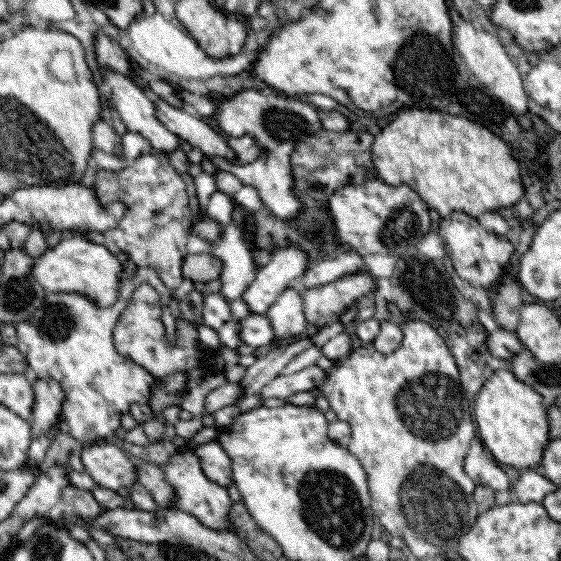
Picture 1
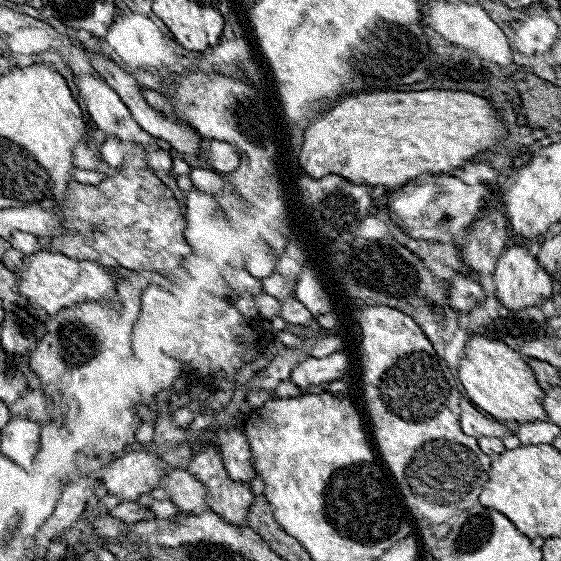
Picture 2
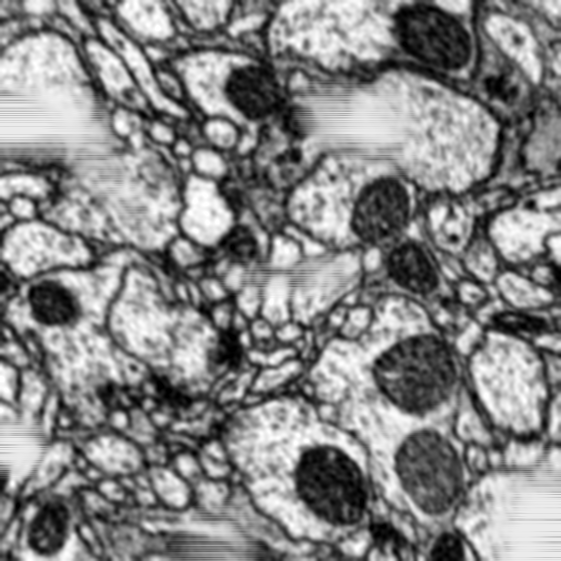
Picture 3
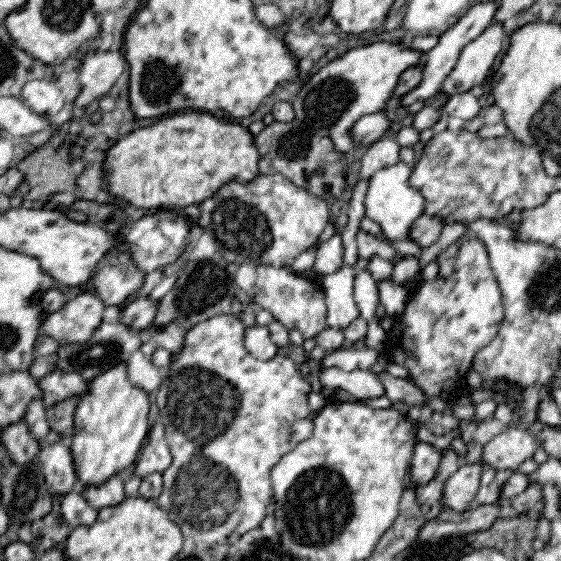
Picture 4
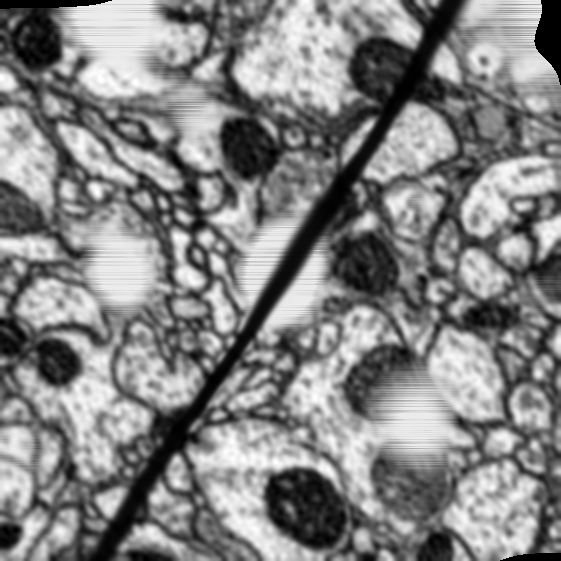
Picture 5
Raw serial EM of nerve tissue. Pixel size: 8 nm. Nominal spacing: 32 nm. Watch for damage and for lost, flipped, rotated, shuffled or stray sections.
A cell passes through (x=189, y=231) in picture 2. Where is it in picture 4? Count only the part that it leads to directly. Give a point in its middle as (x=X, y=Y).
(x=391, y=204)

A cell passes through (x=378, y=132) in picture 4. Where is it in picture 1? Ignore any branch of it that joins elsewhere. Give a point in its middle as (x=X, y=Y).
(x=246, y=152)

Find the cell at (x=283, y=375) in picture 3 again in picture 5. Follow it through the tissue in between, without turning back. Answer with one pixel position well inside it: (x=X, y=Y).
(x=245, y=400)

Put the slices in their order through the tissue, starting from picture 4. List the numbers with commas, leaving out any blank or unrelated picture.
4, 3, 2, 5, 1

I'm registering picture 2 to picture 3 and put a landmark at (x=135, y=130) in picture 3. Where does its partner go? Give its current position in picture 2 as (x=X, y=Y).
(x=128, y=157)

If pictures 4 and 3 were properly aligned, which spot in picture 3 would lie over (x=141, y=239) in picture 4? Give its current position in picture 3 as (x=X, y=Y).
(x=460, y=225)

